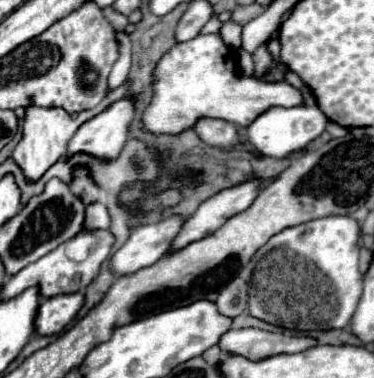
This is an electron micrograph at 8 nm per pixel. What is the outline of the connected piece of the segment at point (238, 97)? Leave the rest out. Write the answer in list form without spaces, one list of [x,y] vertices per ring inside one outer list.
[[[196,35],[186,43],[174,45],[156,67],[154,97],[144,113],[144,131],[180,133],[194,127],[198,117],[218,117],[238,127],[250,125],[258,113],[270,107],[302,105],[302,95],[290,83],[266,83],[234,71],[234,53],[218,35]]]

